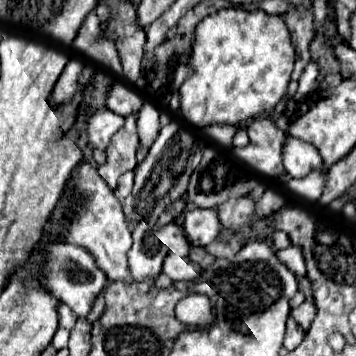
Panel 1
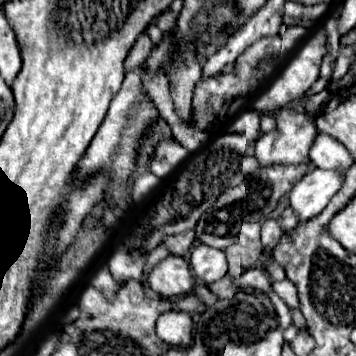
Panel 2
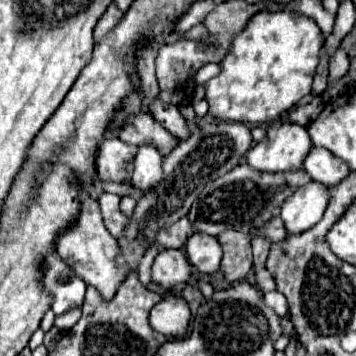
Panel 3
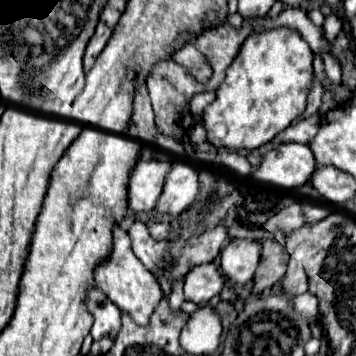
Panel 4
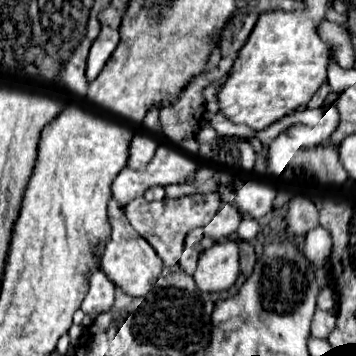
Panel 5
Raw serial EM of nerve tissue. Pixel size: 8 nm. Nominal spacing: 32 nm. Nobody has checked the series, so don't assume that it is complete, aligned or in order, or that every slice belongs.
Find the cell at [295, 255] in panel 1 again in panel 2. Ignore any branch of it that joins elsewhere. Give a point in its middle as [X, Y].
[285, 290]

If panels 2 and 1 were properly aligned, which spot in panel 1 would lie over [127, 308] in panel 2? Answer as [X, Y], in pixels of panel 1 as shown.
[145, 299]

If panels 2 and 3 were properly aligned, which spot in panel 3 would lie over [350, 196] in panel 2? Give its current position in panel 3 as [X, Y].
[342, 206]

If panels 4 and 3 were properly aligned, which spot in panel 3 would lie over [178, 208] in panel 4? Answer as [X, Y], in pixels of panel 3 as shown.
[148, 189]

